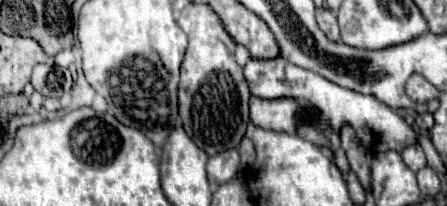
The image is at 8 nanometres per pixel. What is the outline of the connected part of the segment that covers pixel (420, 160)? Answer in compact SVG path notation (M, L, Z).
M415 144L415 146L407 146L407 148L403 148L401 156L403 156L403 162L405 162L413 172L417 172L417 170L421 170L421 168L427 166L425 152L423 152L421 146L417 146L417 144Z

